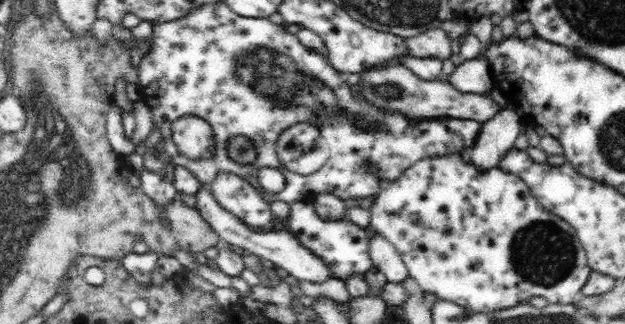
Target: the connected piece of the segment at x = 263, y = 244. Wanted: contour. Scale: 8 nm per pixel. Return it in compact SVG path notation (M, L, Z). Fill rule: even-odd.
M205 187L198 191L195 200L197 201L197 211L213 227L213 230L219 235L224 245L233 244L233 246L239 246L239 248L255 254L268 264L283 268L283 270L286 270L299 281L307 280L307 282L315 282L317 284L317 282L325 282L327 278L333 277L331 271L329 271L329 267L323 263L323 260L315 256L308 248L305 248L298 241L298 238L286 228L271 230L265 233L256 232L255 228L249 227L234 214L223 209Z

